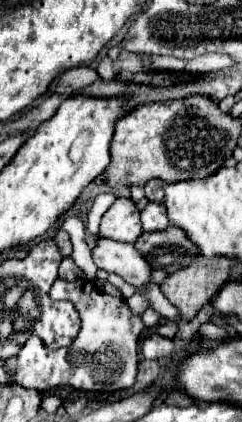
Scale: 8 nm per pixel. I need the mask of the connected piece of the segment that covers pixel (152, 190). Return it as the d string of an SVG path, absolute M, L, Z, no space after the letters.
M151 180L151 182L147 182L147 186L145 186L145 194L147 194L147 200L149 200L149 202L157 202L157 204L161 204L163 198L165 198L163 182L161 182L161 180Z

